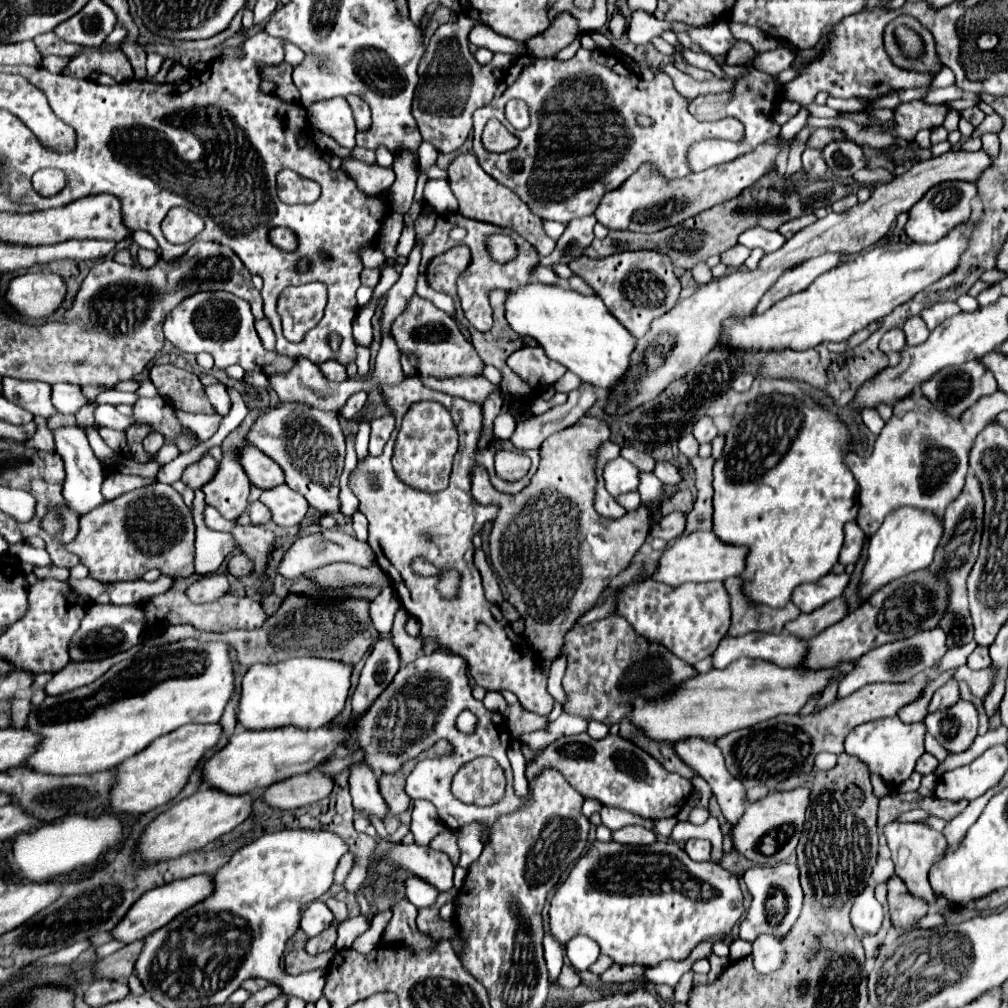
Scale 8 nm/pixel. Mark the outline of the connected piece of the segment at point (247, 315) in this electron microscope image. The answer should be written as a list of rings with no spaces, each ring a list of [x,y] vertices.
[[[198,292],[182,300],[174,310],[166,314],[164,336],[182,352],[188,354],[210,352],[216,360],[214,366],[222,370],[232,364],[240,364],[244,370],[260,370],[266,376],[270,376],[274,372],[288,370],[294,364],[294,358],[282,356],[276,350],[274,352],[264,350],[254,330],[250,304],[228,292]]]

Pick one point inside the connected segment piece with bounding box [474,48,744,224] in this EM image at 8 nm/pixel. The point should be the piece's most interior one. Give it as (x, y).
(564, 152)

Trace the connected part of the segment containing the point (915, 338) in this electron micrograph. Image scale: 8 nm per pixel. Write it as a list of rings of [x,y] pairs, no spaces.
[[[920,316],[908,318],[908,322],[904,324],[904,334],[906,334],[906,344],[908,346],[918,346],[922,342],[926,342],[926,338],[930,336],[930,330],[926,328],[924,320]]]

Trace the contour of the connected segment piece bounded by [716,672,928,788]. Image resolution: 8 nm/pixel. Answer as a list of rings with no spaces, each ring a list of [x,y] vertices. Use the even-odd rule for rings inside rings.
[[[920,674],[912,678],[906,684],[890,684],[890,682],[878,682],[862,686],[860,690],[852,692],[846,698],[836,698],[832,704],[822,708],[820,712],[812,712],[808,716],[800,714],[780,714],[772,720],[760,722],[750,728],[742,728],[736,732],[730,732],[716,740],[716,746],[722,750],[722,756],[726,760],[728,772],[740,780],[746,788],[752,786],[768,786],[774,788],[774,784],[786,780],[788,776],[794,776],[798,772],[808,774],[814,770],[814,758],[820,752],[832,752],[840,754],[844,748],[844,738],[852,728],[858,724],[878,720],[884,716],[894,716],[898,708],[906,706],[908,702],[916,700],[920,692],[924,690],[928,682],[928,674]]]

